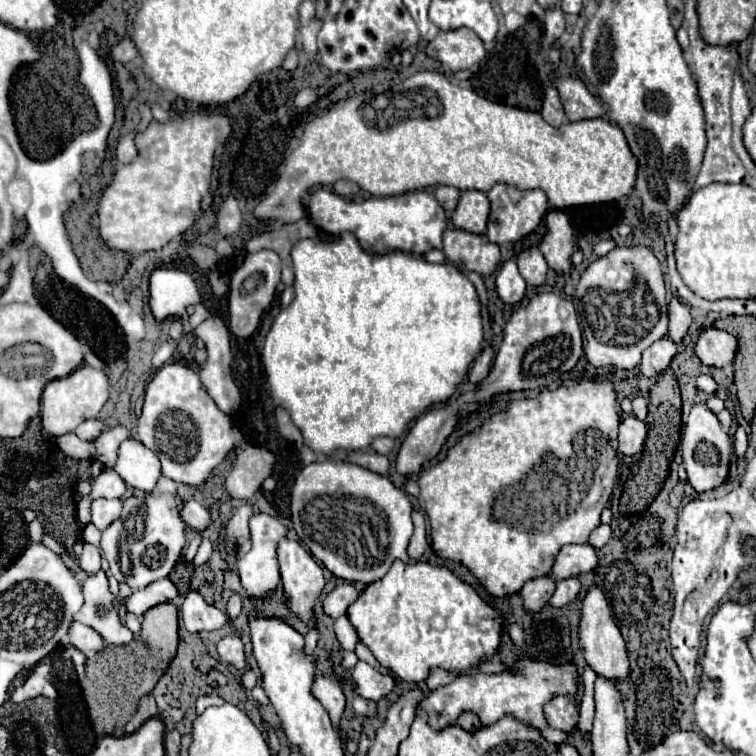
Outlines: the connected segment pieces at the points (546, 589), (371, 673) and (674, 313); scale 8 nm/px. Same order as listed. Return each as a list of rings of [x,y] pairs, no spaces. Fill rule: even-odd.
[[[546,575],[538,577],[538,579],[530,579],[520,589],[520,595],[522,595],[522,601],[524,601],[524,611],[526,613],[542,611],[548,605],[548,601],[554,593],[554,587],[556,587],[556,583]]]
[[[366,661],[356,663],[352,671],[352,679],[356,683],[356,691],[370,701],[380,701],[394,687],[394,679],[390,675],[382,675],[378,669],[370,667]]]
[[[674,297],[668,305],[668,319],[670,319],[668,337],[674,343],[680,343],[684,339],[690,323],[692,323],[692,315],[690,315],[690,309],[678,297]]]

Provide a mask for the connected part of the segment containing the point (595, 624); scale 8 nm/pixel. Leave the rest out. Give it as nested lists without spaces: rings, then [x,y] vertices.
[[[592,587],[582,599],[582,619],[580,619],[580,645],[584,647],[586,663],[600,677],[610,677],[610,681],[628,681],[630,661],[626,653],[626,643],[622,639],[620,629],[614,623],[612,609],[598,587]]]

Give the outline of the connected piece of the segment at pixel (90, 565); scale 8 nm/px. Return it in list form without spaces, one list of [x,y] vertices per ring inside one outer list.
[[[84,543],[82,555],[80,555],[80,559],[78,559],[78,565],[80,565],[86,573],[90,573],[90,575],[98,573],[98,571],[100,571],[100,549],[98,549],[96,545]]]

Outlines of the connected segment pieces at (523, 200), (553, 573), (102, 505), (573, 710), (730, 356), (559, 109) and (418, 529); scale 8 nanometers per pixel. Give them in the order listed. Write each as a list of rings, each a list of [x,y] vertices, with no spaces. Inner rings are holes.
[[[498,183],[488,191],[488,199],[490,199],[490,219],[488,219],[488,229],[486,229],[486,237],[492,243],[512,243],[512,241],[520,241],[524,235],[532,233],[542,217],[548,211],[548,199],[546,193],[542,189],[518,189],[514,185],[506,185],[506,183]]]
[[[564,545],[554,559],[554,565],[550,567],[550,577],[554,581],[564,581],[568,577],[578,577],[582,573],[588,573],[596,567],[598,557],[592,545]]]
[[[94,499],[90,505],[92,511],[92,523],[98,529],[106,529],[112,521],[120,517],[122,501],[120,499]]]
[[[554,697],[550,703],[546,703],[544,717],[552,727],[572,731],[578,721],[576,699],[574,697]]]
[[[704,329],[698,343],[696,355],[708,367],[724,369],[734,363],[734,353],[738,349],[738,341],[734,341],[732,333],[720,329]]]
[[[548,87],[546,89],[546,95],[544,95],[544,101],[542,101],[542,117],[544,121],[548,121],[552,127],[560,127],[564,121],[566,121],[566,115],[564,115],[564,107],[558,99],[558,91],[554,87]]]
[[[418,511],[412,513],[412,519],[414,519],[414,535],[412,535],[410,545],[408,545],[408,555],[410,555],[410,559],[420,561],[420,557],[424,555],[424,549],[428,545],[428,541],[426,541],[426,521],[424,521],[422,513],[418,513]]]

